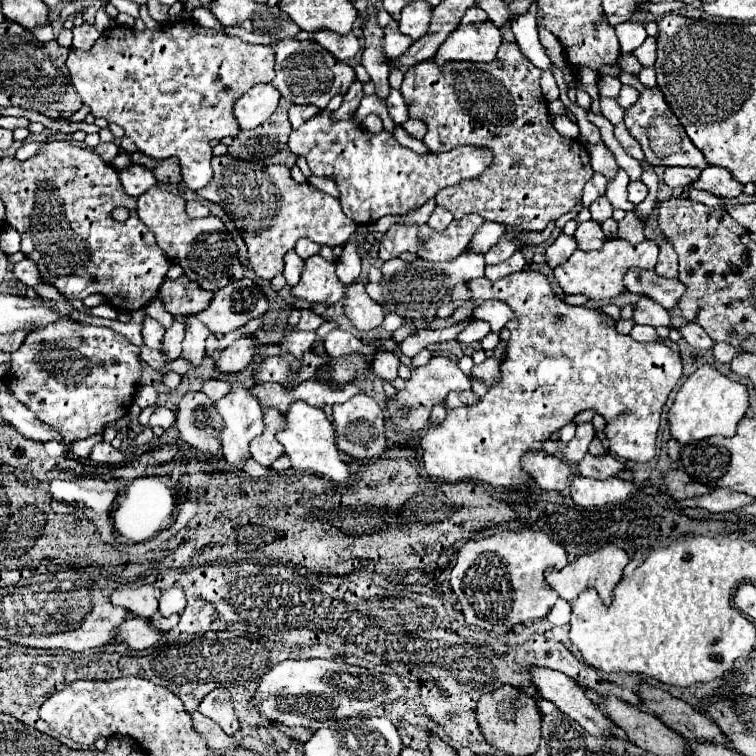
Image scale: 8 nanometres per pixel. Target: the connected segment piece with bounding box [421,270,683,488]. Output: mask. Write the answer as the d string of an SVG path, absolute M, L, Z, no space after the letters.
M521 270L521 272L515 272L499 282L489 282L489 280L471 280L467 284L467 288L471 290L471 302L473 302L473 309L483 304L485 300L499 300L499 302L505 302L515 318L507 322L507 330L511 332L511 340L509 340L509 354L507 354L507 360L501 364L501 384L499 386L493 386L489 388L489 392L479 400L479 404L475 406L463 406L463 408L457 408L457 410L449 410L447 412L447 418L441 426L431 426L427 430L427 434L423 436L421 440L421 448L423 448L423 464L425 464L425 470L429 476L433 478L439 478L439 480L445 480L445 482L457 482L457 480L481 480L481 482L487 482L487 484L493 484L493 486L505 486L505 488L519 488L521 484L529 482L531 476L523 470L521 466L521 458L525 456L525 452L529 450L543 450L539 448L545 440L551 438L553 432L557 432L561 426L569 424L575 414L579 414L581 410L589 410L589 408L595 408L599 410L599 414L607 420L607 440L609 440L609 452L619 458L627 458L627 460L635 460L635 462L649 462L653 456L655 456L655 440L657 440L657 428L659 428L659 416L661 416L661 410L663 410L663 404L667 402L671 390L675 388L677 380L681 378L681 356L671 350L669 346L661 344L661 342L651 342L651 344L643 344L643 342L635 342L631 336L623 336L617 332L615 324L607 324L599 314L595 314L595 308L583 308L583 306L571 306L567 302L563 302L559 296L553 294L547 278L541 274L541 272L531 272L531 270Z

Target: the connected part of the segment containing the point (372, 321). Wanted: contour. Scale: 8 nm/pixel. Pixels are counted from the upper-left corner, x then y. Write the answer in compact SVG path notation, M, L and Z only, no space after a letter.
M353 282L347 286L343 312L357 330L373 330L385 318L385 310L367 296L363 282Z

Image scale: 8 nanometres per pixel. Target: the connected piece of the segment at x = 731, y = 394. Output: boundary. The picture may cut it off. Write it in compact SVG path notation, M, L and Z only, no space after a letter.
M701 366L685 380L669 410L671 438L675 438L685 446L715 434L733 436L737 432L737 424L747 412L747 406L749 406L749 392L741 382L729 380L711 366Z

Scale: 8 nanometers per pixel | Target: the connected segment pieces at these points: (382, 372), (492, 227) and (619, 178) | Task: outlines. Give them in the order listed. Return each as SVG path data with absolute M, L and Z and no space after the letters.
M377 350L375 362L373 362L373 372L383 380L383 382L393 382L397 378L397 368L399 368L399 358L393 352L387 350Z
M485 222L471 238L469 242L469 250L473 252L479 252L479 254L485 254L503 234L503 226L501 224L495 224L495 222Z
M619 170L615 180L607 186L607 200L611 200L611 204L615 208L621 208L621 210L627 210L627 212L633 212L631 208L635 208L629 200L627 200L627 184L629 184L629 176L625 174L625 170Z

